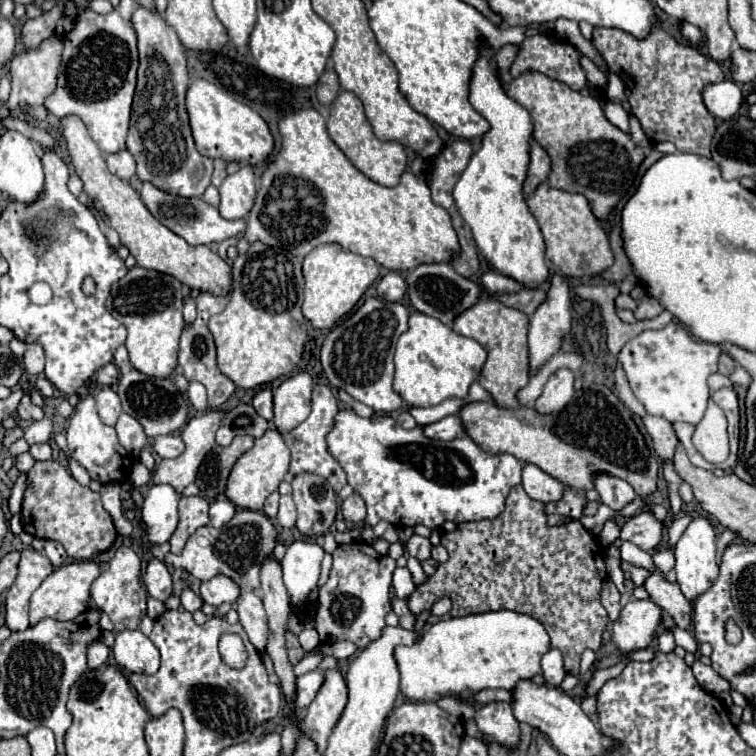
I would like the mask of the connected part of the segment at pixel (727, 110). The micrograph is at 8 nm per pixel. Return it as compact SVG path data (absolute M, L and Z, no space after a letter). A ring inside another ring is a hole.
M723 80L719 84L709 84L703 92L703 100L705 100L707 110L713 116L717 116L719 120L733 118L745 104L743 90L739 88L739 84L735 84L731 80Z

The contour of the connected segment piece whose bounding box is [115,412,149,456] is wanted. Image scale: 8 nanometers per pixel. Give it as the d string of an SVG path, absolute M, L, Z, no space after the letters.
M121 414L117 420L117 436L121 446L131 454L131 456L139 456L139 450L149 442L145 436L143 426L129 414Z

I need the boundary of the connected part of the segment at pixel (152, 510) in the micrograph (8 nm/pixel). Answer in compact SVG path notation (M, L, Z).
M155 484L147 492L141 508L141 518L149 526L149 532L145 534L145 550L149 550L151 542L155 544L167 542L175 532L179 522L177 514L179 498L181 496L169 484Z

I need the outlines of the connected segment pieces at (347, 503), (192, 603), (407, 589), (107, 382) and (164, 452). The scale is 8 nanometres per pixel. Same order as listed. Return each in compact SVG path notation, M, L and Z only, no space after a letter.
M351 494L347 500L343 500L341 512L343 512L345 522L359 524L359 522L365 520L365 502L361 500L359 494Z
M185 588L183 594L181 594L181 604L183 604L185 610L195 612L195 610L199 610L203 606L203 600L191 588Z
M397 568L395 574L393 574L393 590L395 590L395 596L401 598L401 600L407 600L411 594L413 594L413 580L411 580L411 572L407 568Z
M107 364L97 370L97 384L99 386L113 386L119 380L119 370L115 364Z
M173 434L157 436L153 440L153 450L159 458L177 458L183 452L183 448L185 448L183 440L179 436L173 436Z

